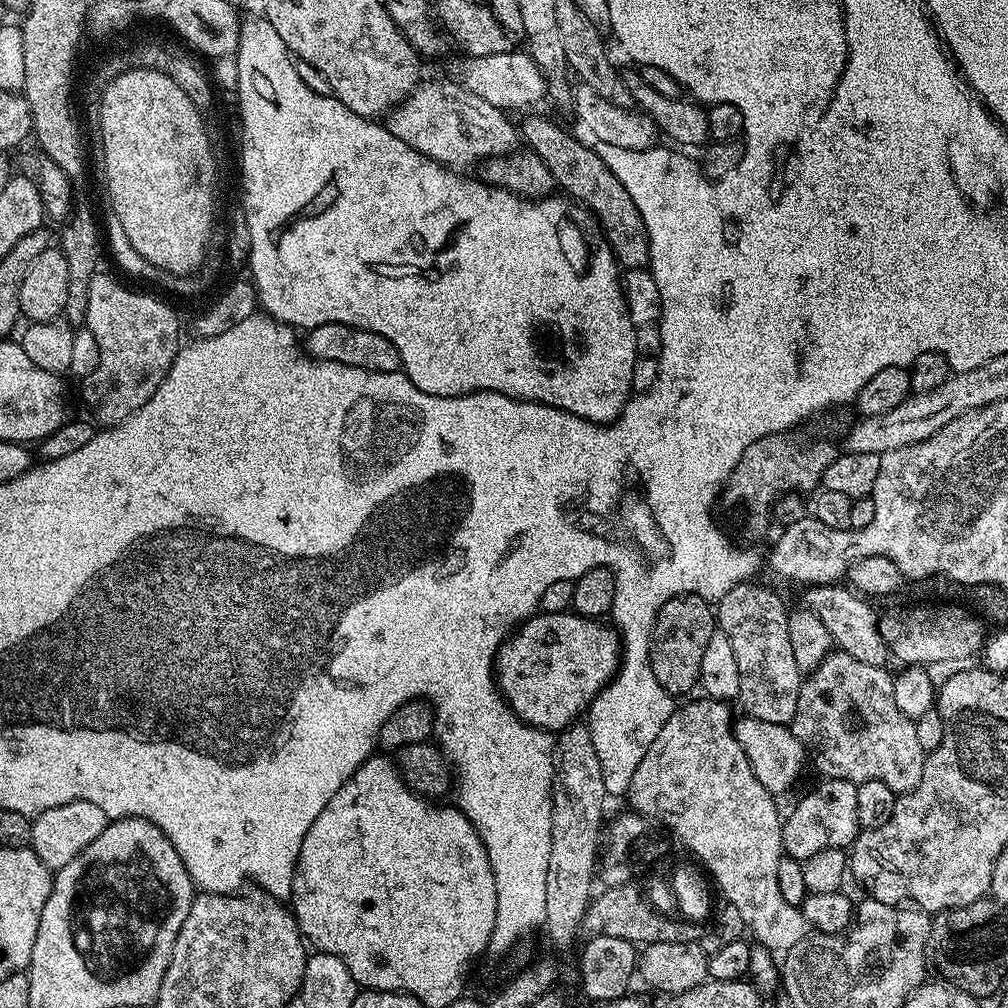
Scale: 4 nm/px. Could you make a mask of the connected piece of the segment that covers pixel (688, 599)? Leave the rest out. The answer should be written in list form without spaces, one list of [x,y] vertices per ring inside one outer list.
[[[689,594],[668,600],[654,619],[656,628],[653,630],[652,648],[649,651],[654,675],[662,684],[662,689],[673,698],[687,697],[687,692],[700,683],[702,654],[710,643],[712,633],[718,628],[713,605],[700,596]]]

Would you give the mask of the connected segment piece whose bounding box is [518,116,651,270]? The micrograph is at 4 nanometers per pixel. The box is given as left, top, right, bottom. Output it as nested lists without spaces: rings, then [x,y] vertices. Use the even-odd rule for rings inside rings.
[[[528,116],[518,128],[529,149],[546,162],[550,174],[556,179],[559,191],[567,194],[573,201],[585,204],[596,215],[616,260],[621,264],[621,269],[648,268],[650,256],[650,242],[647,238],[646,226],[642,216],[626,189],[614,178],[609,167],[602,162],[592,146],[584,145],[582,141],[575,140],[564,128],[559,128],[552,120],[544,116]],[[569,192],[569,193],[568,193]],[[572,196],[573,197],[572,197]]]

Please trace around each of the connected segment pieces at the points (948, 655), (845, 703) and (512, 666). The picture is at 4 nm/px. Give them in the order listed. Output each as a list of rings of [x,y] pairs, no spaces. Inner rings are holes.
[[[917,603],[879,617],[880,636],[891,659],[904,666],[933,666],[964,660],[981,651],[986,639],[985,621],[959,604]]]
[[[833,650],[822,663],[816,667],[813,672],[807,673],[806,679],[801,683],[800,693],[798,694],[798,706],[796,713],[791,722],[792,733],[794,733],[804,745],[805,749],[810,750],[810,760],[816,763],[816,768],[821,773],[821,777],[829,780],[849,780],[851,784],[861,784],[862,782],[884,782],[892,792],[903,794],[917,788],[922,778],[922,770],[924,769],[924,761],[926,759],[926,748],[920,745],[920,736],[916,733],[917,725],[908,716],[903,716],[898,710],[898,706],[894,706],[894,686],[892,685],[893,677],[884,673],[885,669],[881,666],[866,666],[866,662],[858,662],[858,658],[854,658],[850,654]]]
[[[540,612],[529,616],[515,629],[514,635],[496,653],[494,679],[508,707],[525,724],[559,734],[589,711],[592,700],[611,681],[620,668],[621,640],[616,628],[600,620],[588,620],[575,612]]]

